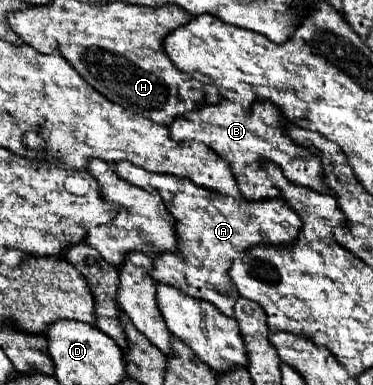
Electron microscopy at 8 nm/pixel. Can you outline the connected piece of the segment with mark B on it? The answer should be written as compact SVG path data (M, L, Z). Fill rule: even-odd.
M222 98L218 104L206 104L200 106L180 118L176 118L170 124L170 136L176 142L182 140L196 140L212 148L218 156L228 160L232 174L236 176L236 186L240 188L240 194L246 200L266 200L266 198L278 198L280 192L274 188L274 184L268 180L266 172L260 168L260 160L270 160L276 166L282 168L284 176L296 184L310 186L316 192L332 194L320 180L322 180L322 164L316 156L312 156L308 150L294 146L294 142L286 136L282 128L282 114L274 104L268 104L268 100L256 100L250 110L244 110L242 104L234 104L226 98Z

